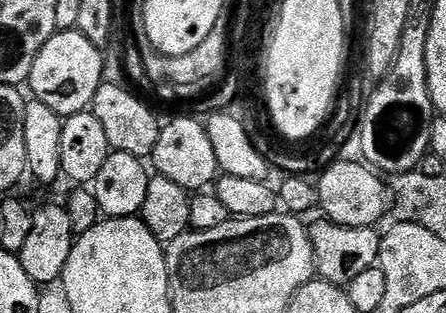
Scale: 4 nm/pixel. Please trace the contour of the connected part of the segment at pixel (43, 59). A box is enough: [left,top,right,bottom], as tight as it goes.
[29,28,105,119]

